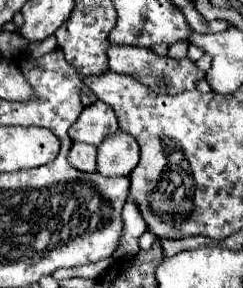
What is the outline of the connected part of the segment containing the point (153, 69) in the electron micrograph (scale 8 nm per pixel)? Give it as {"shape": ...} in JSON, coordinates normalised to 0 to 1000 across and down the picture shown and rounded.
{"shape":[[[469,156],[469,163],[453,163],[444,226],[453,226],[453,247],[543,260],[576,288],[634,309],[642,323],[741,323],[741,316],[765,316],[765,309],[798,309],[807,281],[848,267],[848,253],[823,247],[807,233],[807,219],[774,198],[708,205],[691,191],[642,191],[626,170],[543,163],[543,156]]]}

